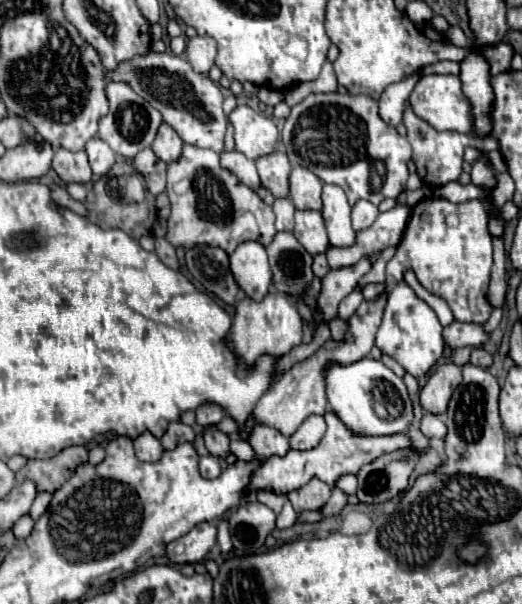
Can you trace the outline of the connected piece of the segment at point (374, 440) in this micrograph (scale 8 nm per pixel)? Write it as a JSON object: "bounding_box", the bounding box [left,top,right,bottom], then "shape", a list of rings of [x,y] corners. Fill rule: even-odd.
{"bounding_box":[244,411,410,495],"shape":[[[326,411],[324,419],[328,421],[328,431],[322,437],[322,441],[318,443],[318,447],[314,447],[310,451],[292,451],[290,449],[284,457],[270,457],[270,459],[260,461],[260,467],[250,475],[250,481],[248,481],[248,487],[246,487],[244,495],[252,493],[252,491],[272,491],[272,493],[278,493],[278,495],[288,495],[290,491],[296,491],[298,487],[304,487],[312,477],[318,477],[324,483],[334,485],[334,481],[340,475],[356,473],[358,467],[362,467],[364,463],[370,463],[374,459],[378,459],[380,455],[410,447],[410,439],[406,435],[372,437],[372,435],[352,433],[338,419],[338,415],[334,411]]]}

